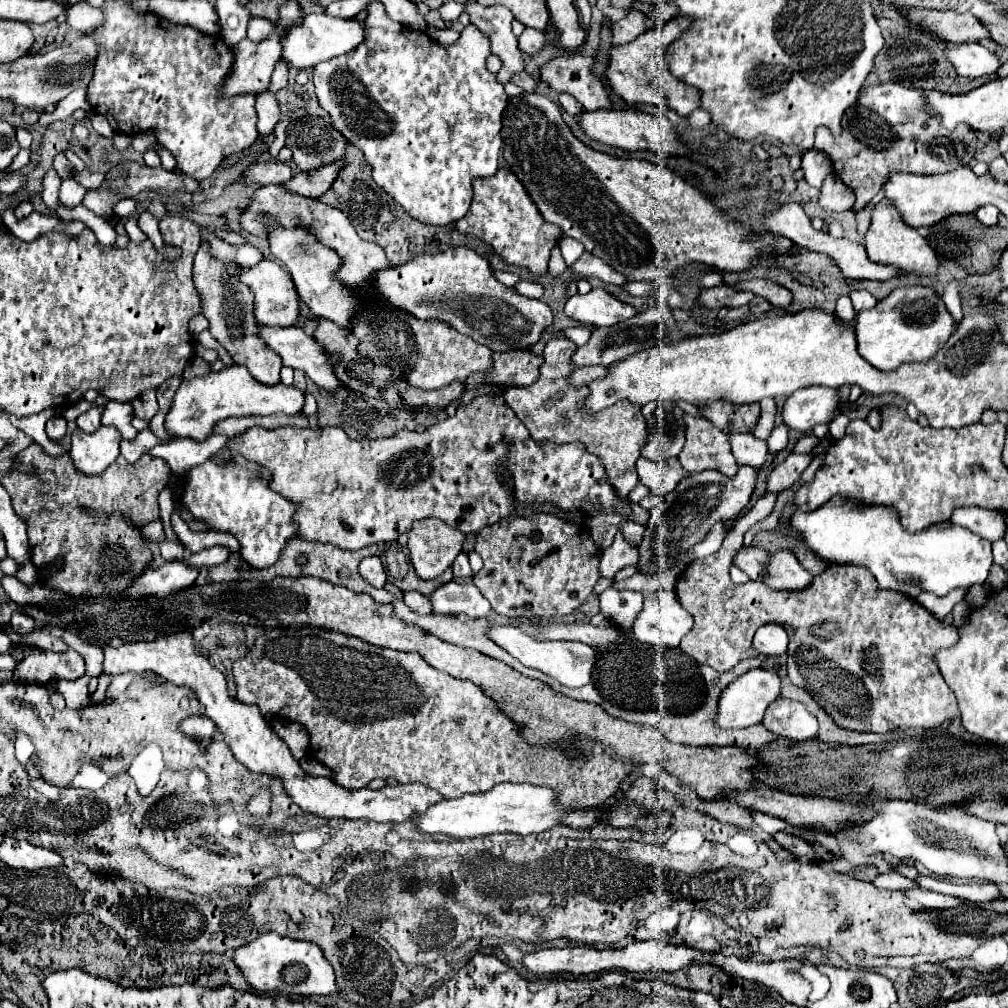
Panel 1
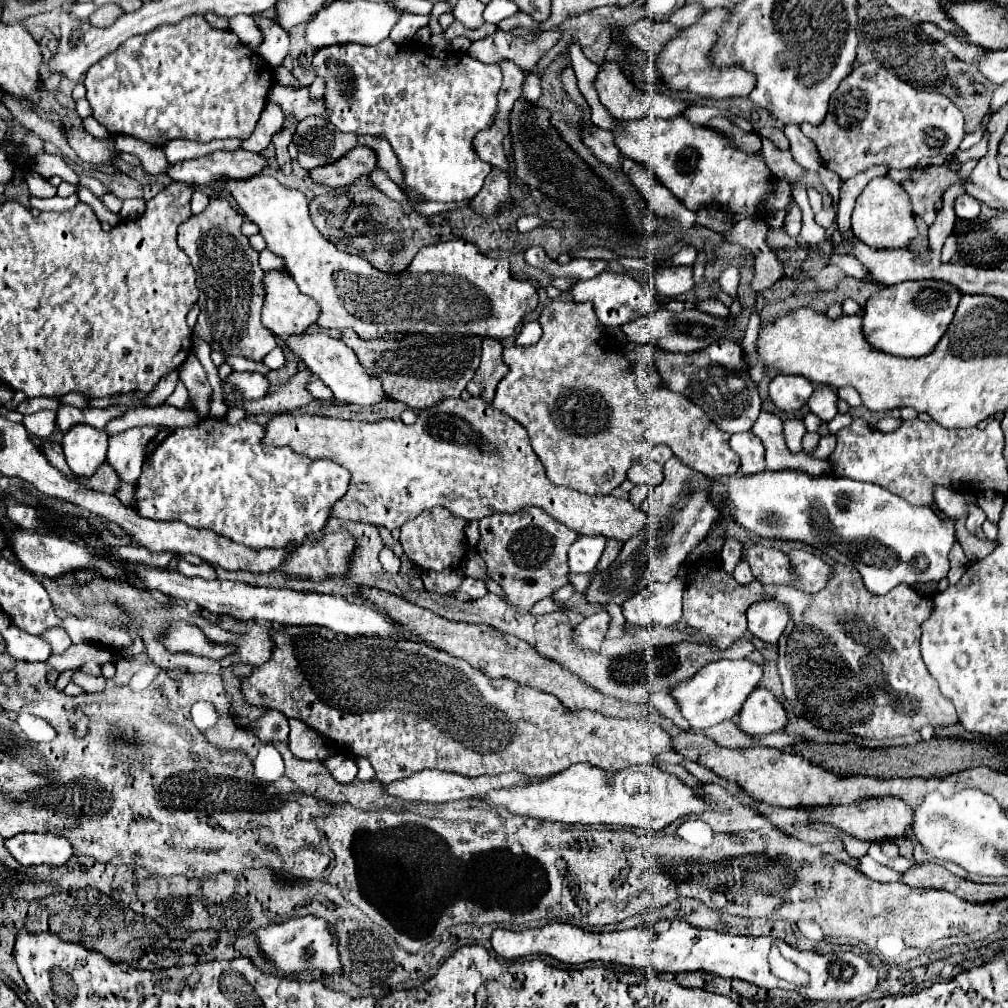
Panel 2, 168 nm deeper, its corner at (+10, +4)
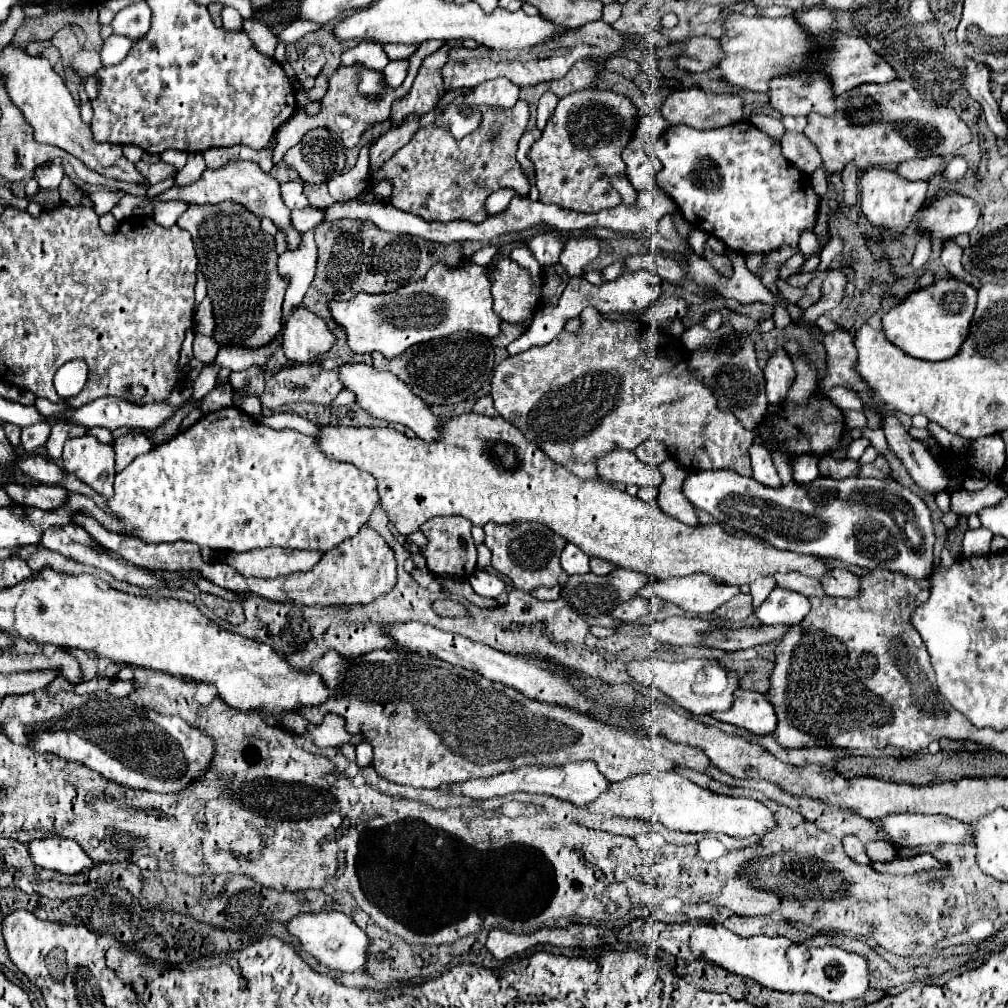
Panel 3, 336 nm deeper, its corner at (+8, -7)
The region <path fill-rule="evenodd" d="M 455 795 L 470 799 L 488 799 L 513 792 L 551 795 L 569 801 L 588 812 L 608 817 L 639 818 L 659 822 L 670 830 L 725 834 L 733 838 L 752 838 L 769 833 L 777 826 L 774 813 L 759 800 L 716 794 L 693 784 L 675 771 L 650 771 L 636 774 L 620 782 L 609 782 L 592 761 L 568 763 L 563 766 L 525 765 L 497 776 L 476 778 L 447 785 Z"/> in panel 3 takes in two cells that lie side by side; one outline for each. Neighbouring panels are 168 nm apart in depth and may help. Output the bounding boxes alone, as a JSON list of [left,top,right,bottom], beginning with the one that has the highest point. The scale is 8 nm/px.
[[447,761,612,808],[584,771,777,838]]

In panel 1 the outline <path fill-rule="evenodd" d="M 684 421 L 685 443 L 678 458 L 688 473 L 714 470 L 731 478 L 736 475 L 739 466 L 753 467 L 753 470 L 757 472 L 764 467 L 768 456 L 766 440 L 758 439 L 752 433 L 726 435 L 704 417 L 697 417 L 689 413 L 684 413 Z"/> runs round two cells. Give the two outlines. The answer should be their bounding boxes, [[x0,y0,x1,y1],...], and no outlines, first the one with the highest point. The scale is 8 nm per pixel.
[[678,413,739,478],[729,434,768,472]]

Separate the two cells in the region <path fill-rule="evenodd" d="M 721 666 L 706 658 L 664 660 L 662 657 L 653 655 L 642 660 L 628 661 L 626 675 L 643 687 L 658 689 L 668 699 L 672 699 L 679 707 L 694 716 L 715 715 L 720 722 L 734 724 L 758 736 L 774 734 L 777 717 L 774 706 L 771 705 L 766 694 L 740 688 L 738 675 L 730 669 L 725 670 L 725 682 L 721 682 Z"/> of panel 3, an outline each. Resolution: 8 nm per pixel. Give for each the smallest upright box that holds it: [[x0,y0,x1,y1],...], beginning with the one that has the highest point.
[[626,656,740,715],[715,687,777,736]]

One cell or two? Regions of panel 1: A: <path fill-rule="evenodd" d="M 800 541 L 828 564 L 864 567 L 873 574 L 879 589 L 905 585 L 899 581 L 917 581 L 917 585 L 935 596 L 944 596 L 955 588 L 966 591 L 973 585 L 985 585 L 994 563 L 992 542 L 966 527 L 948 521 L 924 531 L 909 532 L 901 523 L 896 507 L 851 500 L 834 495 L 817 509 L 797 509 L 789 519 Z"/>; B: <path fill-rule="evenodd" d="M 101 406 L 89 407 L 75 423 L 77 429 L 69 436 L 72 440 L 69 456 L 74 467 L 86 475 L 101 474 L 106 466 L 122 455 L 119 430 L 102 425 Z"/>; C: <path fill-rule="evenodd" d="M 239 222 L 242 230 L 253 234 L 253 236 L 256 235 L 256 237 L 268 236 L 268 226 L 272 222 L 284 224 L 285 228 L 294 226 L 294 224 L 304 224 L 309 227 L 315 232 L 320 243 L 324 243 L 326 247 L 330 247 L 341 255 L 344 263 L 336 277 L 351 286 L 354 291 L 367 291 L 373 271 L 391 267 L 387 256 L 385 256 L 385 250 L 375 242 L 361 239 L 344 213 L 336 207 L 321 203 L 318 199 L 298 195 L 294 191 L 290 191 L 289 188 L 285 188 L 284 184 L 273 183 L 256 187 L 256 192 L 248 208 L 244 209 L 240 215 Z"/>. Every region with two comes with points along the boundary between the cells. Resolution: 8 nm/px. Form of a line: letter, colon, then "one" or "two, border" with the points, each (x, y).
A: one
B: two, border (101, 425), (92, 432), (77, 428)
C: one

